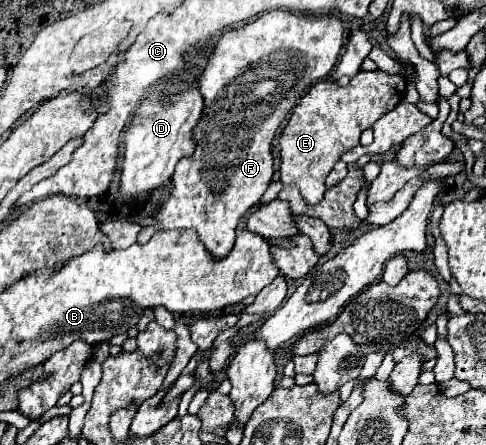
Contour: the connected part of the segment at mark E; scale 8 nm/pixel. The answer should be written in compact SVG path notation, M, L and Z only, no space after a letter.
M382 70L360 72L348 86L322 80L292 110L292 116L280 136L280 180L284 186L296 184L308 204L318 204L326 192L326 176L340 156L360 144L360 134L368 130L380 116L390 112L406 92L406 78L386 74Z

